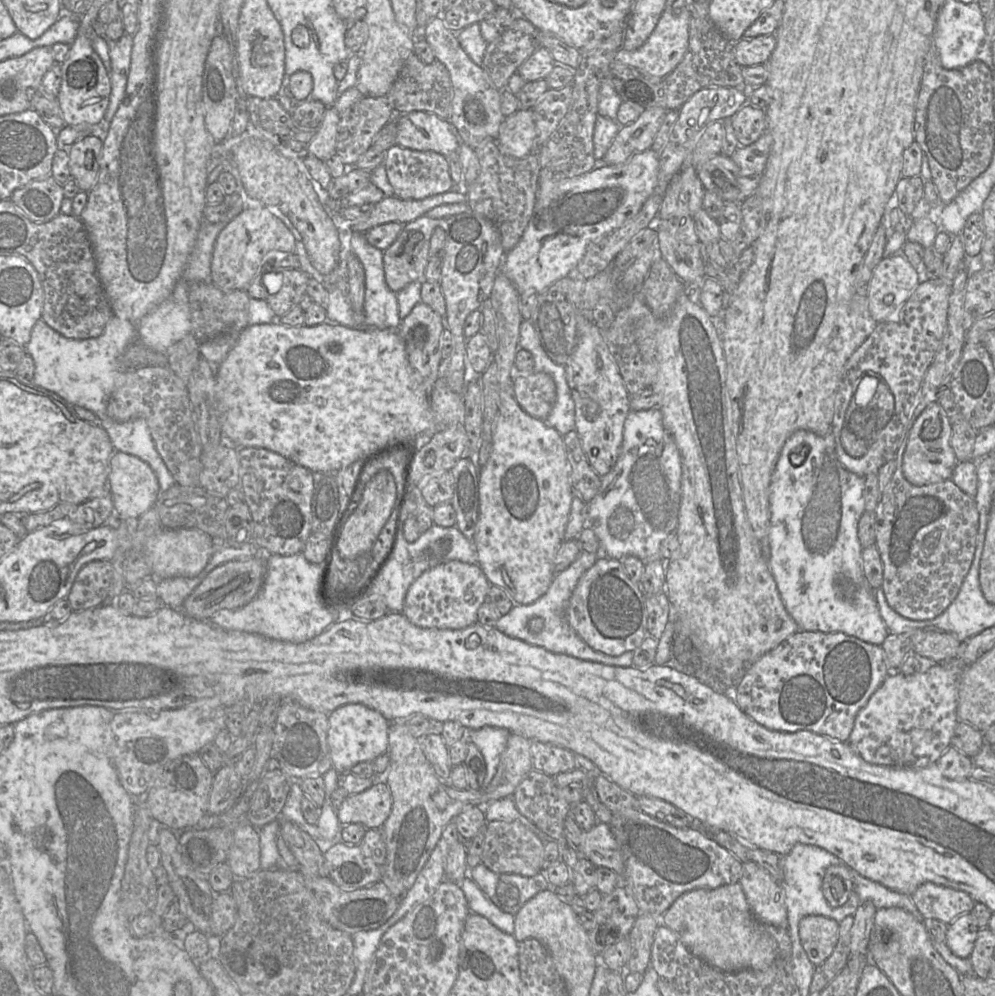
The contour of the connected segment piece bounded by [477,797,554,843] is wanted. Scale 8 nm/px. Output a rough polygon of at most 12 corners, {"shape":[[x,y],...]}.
{"shape":[[512,797],[477,806],[487,822],[519,821],[542,842],[554,841],[523,816]]}

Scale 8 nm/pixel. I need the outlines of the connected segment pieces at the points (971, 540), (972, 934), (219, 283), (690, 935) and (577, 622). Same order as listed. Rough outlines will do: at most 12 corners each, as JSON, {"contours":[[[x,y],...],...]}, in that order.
{"contours":[[[896,469],[875,510],[881,587],[921,621],[973,561],[979,513],[951,479]],[[972,914],[947,925],[945,943],[969,958],[979,927]],[[266,207],[243,209],[219,233],[212,284],[245,290],[268,255],[295,238]],[[739,882],[684,893],[662,915],[724,972],[791,959]],[[599,556],[566,616],[610,656],[648,634],[645,597],[621,560]]]}

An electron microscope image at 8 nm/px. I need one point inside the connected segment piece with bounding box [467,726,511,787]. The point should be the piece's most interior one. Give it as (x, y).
(491, 741)

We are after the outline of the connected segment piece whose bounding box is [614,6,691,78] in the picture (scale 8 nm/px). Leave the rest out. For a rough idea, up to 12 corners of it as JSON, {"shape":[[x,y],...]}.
{"shape":[[666,7],[646,42],[614,62],[667,76],[688,49],[691,13]]}

